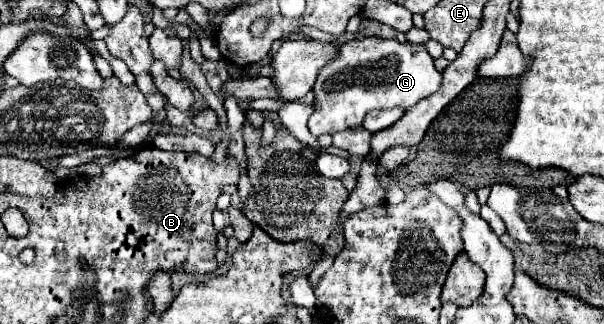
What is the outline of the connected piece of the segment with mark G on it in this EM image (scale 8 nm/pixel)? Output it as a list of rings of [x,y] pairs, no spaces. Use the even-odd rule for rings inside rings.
[[[362,37],[340,45],[338,57],[322,67],[314,83],[316,111],[308,119],[308,129],[314,137],[324,133],[362,127],[362,119],[372,109],[402,107],[410,109],[420,99],[432,95],[442,85],[442,75],[434,67],[434,59],[426,47],[400,43],[396,39]]]

